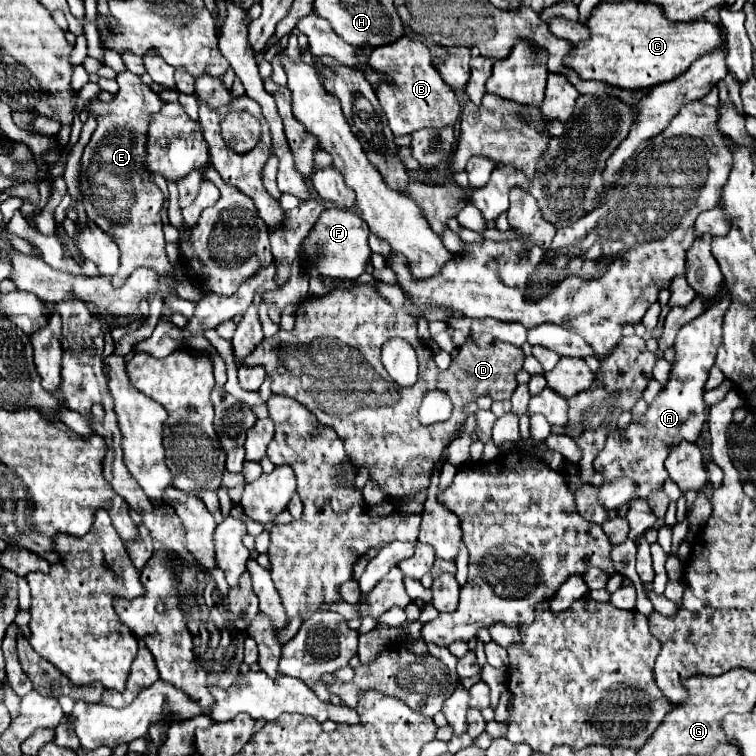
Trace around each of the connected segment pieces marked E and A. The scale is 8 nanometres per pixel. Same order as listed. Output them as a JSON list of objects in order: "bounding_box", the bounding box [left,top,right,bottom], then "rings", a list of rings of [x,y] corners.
[{"bounding_box":[81,71,173,287],"rings":[[[129,71],[117,75],[117,83],[119,91],[113,101],[104,102],[94,98],[84,106],[88,114],[97,115],[97,129],[81,159],[81,175],[93,175],[93,171],[101,171],[103,187],[109,187],[113,179],[121,179],[121,187],[125,187],[125,191],[121,191],[121,195],[125,195],[125,199],[121,199],[121,207],[97,207],[97,203],[85,203],[87,217],[95,221],[107,235],[111,235],[121,249],[121,267],[115,277],[111,277],[113,287],[121,287],[137,267],[173,271],[173,265],[165,255],[163,223],[159,215],[163,193],[149,181],[149,171],[143,167],[149,115],[157,113],[163,101]]]},{"bounding_box":[593,295,731,517],"rings":[[[729,295],[721,297],[719,301],[711,303],[707,311],[703,311],[699,317],[695,317],[693,321],[681,327],[681,331],[677,333],[675,345],[673,345],[675,361],[671,363],[669,381],[663,385],[661,393],[647,407],[647,411],[637,419],[637,423],[623,431],[615,429],[615,433],[611,435],[613,443],[607,441],[605,449],[595,457],[593,467],[597,473],[601,473],[605,479],[621,477],[615,481],[603,481],[603,485],[599,487],[597,501],[607,511],[617,509],[617,515],[625,517],[631,507],[631,501],[627,499],[635,497],[635,483],[637,483],[637,499],[647,499],[651,491],[663,489],[663,483],[669,477],[663,465],[667,447],[671,447],[673,443],[681,443],[681,441],[689,441],[689,443],[697,441],[707,421],[707,405],[703,401],[705,381],[709,377],[709,369],[715,363],[717,347],[721,345],[721,325],[723,325],[721,321],[729,307],[729,299],[731,299]]]}]

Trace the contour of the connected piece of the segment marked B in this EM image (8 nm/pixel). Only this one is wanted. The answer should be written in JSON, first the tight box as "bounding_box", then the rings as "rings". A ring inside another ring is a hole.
{"bounding_box":[369,37,461,135],"rings":[[[409,37],[399,39],[393,45],[377,47],[369,55],[371,67],[377,71],[383,71],[389,79],[393,79],[397,85],[381,85],[379,89],[379,101],[387,116],[387,121],[393,135],[411,135],[417,129],[423,127],[449,127],[455,125],[461,105],[457,101],[455,91],[437,75],[437,69],[433,67],[431,53],[421,41],[413,41]]]}

